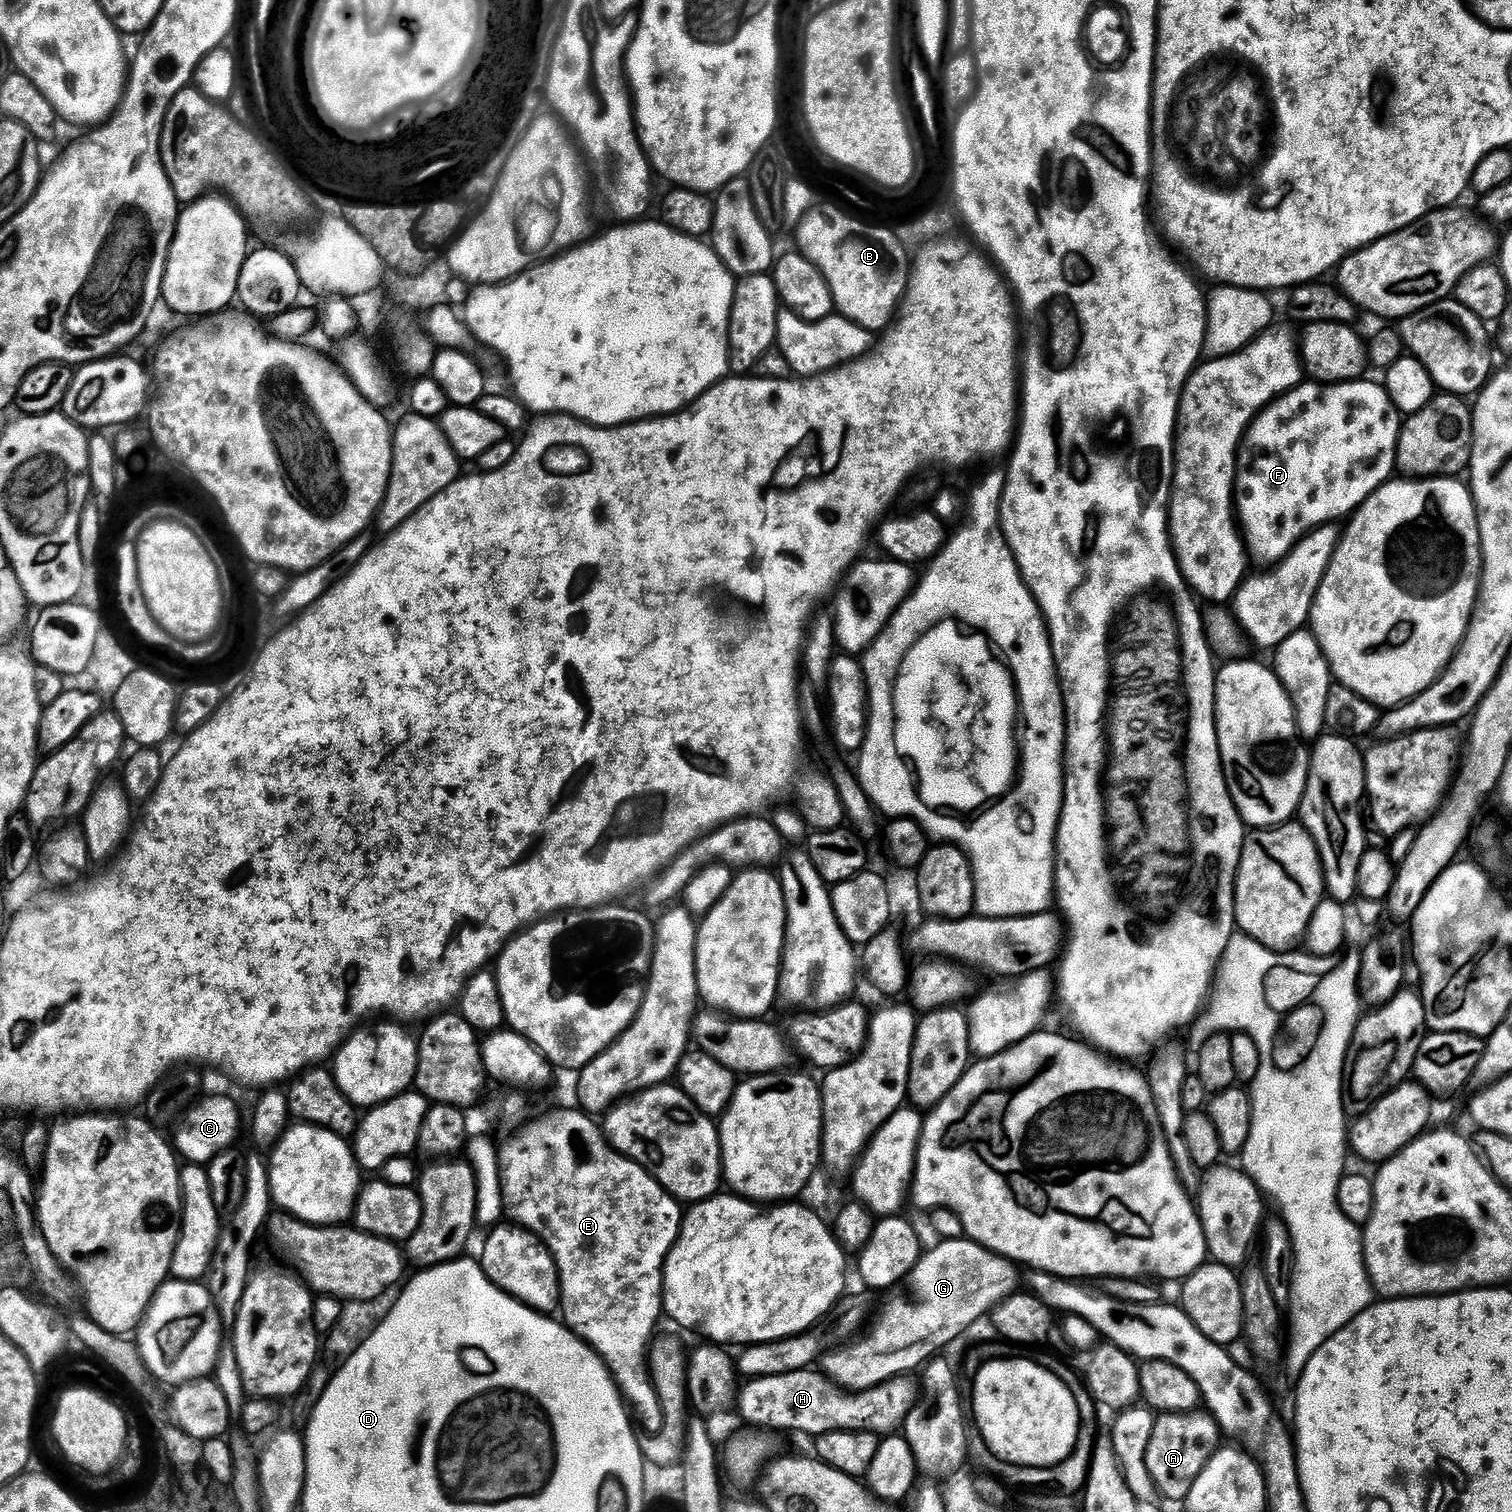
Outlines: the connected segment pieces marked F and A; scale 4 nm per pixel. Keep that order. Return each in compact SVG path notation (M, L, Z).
M1368 378L1352 380L1349 384L1322 384L1319 382L1301 382L1297 388L1291 388L1283 396L1279 396L1260 413L1244 434L1238 453L1238 467L1236 470L1236 486L1234 489L1234 508L1238 513L1238 524L1242 529L1242 539L1253 561L1261 560L1264 566L1272 566L1284 559L1288 551L1299 542L1303 536L1308 535L1313 528L1321 524L1330 524L1343 521L1351 517L1356 509L1368 499L1369 496L1393 479L1396 472L1396 447L1402 427L1402 414L1389 398L1388 391L1383 383L1371 384Z
M1207 1411L1170 1412L1157 1415L1154 1434L1150 1434L1150 1447L1146 1449L1146 1466L1150 1470L1150 1478L1154 1478L1154 1486L1157 1493L1163 1499L1165 1496L1168 1500L1187 1501L1190 1490L1198 1478L1198 1474L1202 1474L1202 1470L1206 1470L1210 1458L1218 1451L1221 1444L1222 1433L1220 1427Z

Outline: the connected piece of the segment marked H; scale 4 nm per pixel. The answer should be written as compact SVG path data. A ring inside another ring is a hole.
M820 1370L758 1376L745 1384L748 1385L738 1392L740 1416L748 1423L745 1425L773 1433L805 1432L811 1438L825 1436L827 1432L895 1433L903 1429L904 1420L918 1399L917 1381L915 1384L908 1376L897 1376L865 1392L839 1388Z

